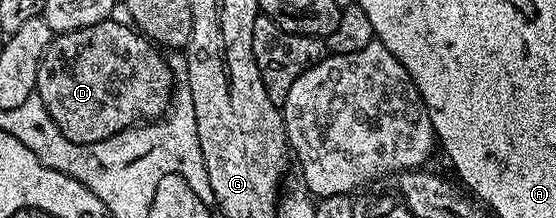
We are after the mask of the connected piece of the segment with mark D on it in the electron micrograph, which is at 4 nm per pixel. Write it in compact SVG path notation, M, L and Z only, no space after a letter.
M112 19L97 22L81 30L56 35L52 39L41 58L35 90L45 110L49 110L53 122L59 127L61 134L69 138L69 142L101 142L127 128L136 127L139 121L154 122L168 111L173 99L173 79L171 80L171 68L162 54L164 55L152 41L131 24L122 24Z

